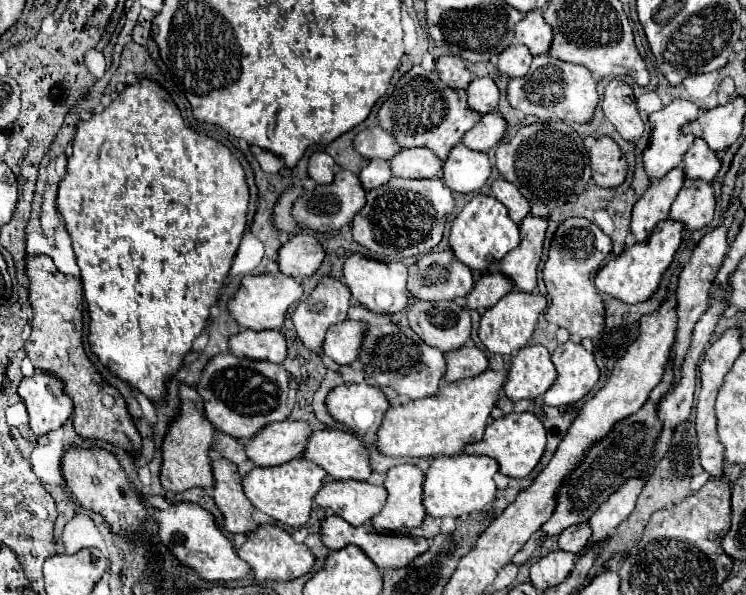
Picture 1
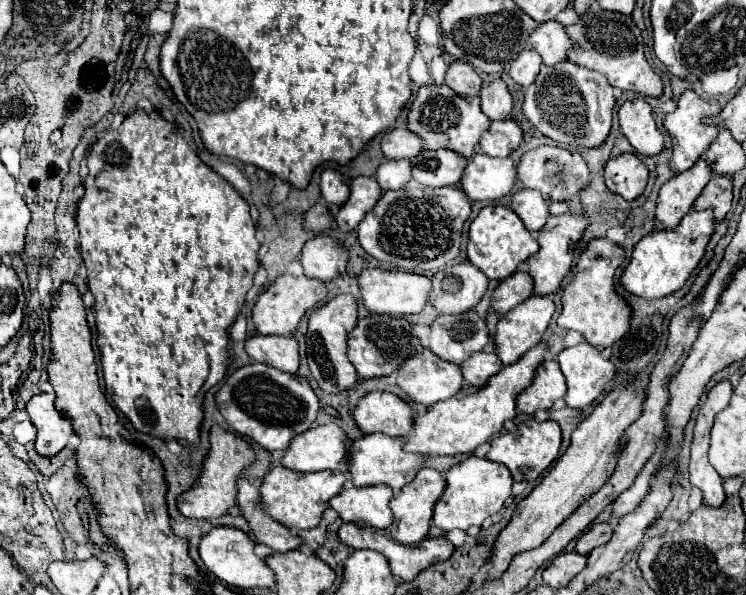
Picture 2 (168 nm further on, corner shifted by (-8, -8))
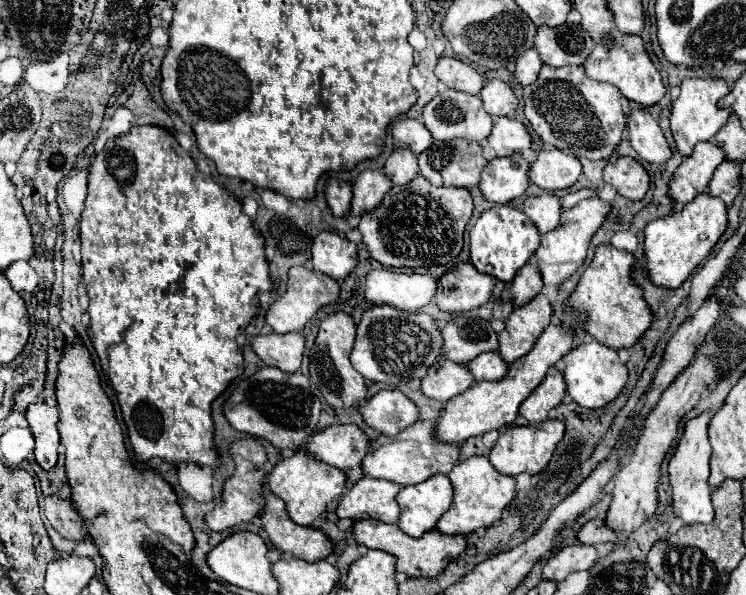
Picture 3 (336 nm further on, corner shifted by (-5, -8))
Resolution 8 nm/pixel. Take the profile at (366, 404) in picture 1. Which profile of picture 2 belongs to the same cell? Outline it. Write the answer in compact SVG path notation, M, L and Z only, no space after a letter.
M370 392L360 398L352 416L364 434L382 432L392 438L404 438L412 430L414 410L396 394Z

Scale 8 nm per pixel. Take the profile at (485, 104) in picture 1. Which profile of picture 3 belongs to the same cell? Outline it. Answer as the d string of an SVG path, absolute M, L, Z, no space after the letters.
M487 80L481 90L481 100L485 104L485 110L497 118L497 116L513 116L517 110L517 96L513 94L511 86L501 80Z

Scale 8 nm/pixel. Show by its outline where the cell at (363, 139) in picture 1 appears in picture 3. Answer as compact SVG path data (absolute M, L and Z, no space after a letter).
M409 118L393 124L393 138L397 146L409 148L417 154L425 152L433 144L433 136L425 128L425 124L419 120L409 120Z

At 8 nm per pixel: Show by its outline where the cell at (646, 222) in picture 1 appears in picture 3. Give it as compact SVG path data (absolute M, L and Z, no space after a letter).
M701 142L695 146L695 150L683 158L679 168L673 172L673 178L669 182L669 196L677 204L691 202L697 194L707 192L707 184L711 182L711 176L715 168L725 160L725 152L713 144L713 142Z

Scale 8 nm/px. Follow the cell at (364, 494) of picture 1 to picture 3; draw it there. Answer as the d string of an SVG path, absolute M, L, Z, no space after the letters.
M365 476L349 492L343 494L337 506L339 518L351 518L353 522L373 518L387 524L397 524L399 506L395 496L401 486L389 480L377 480Z

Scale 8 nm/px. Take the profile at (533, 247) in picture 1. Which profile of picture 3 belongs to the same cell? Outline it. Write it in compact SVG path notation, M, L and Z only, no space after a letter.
M601 198L583 200L575 208L563 210L563 214L561 214L561 228L557 228L557 232L543 234L541 236L541 246L535 252L537 264L541 268L543 282L547 286L559 286L559 284L563 284L567 278L571 278L579 270L579 266L587 258L587 248L589 248L591 238L605 224L609 214L611 214L611 206L607 202L603 202Z

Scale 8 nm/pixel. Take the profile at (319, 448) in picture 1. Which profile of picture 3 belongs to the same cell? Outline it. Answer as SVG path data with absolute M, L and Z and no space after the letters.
M421 420L419 422L419 434L415 428L411 428L405 434L399 434L397 438L381 438L371 444L371 450L367 452L363 460L363 472L371 478L383 478L397 482L399 486L419 484L435 474L449 474L451 468L459 462L459 444L447 444L439 442L435 438L435 426L437 420Z

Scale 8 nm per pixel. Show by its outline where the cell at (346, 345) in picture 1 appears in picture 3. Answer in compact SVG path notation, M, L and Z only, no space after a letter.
M373 306L363 312L357 326L357 340L351 352L351 364L373 382L397 386L401 382L421 380L441 356L441 332L435 320L425 312L405 312L393 306Z

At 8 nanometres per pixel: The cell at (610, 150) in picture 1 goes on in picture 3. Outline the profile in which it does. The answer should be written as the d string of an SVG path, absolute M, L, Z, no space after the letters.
M621 156L603 168L603 180L629 200L641 200L649 190L649 174L631 156Z

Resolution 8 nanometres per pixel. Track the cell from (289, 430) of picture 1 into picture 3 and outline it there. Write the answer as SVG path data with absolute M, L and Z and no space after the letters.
M345 424L345 426L329 426L317 432L311 438L307 450L325 464L343 470L349 482L355 484L365 476L361 462L363 456L369 452L369 446L371 440L359 426Z

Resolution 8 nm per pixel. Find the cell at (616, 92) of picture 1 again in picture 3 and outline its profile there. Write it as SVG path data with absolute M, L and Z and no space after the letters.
M633 110L629 116L629 142L637 154L651 164L663 164L671 158L671 148L659 122L647 110Z

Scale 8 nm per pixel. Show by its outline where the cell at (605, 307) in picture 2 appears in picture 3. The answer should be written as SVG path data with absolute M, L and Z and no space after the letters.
M597 246L595 258L583 272L577 290L571 294L569 304L573 308L583 308L589 312L585 330L601 344L619 350L633 346L643 332L651 326L653 312L643 298L643 290L639 290L631 280L635 258L625 250L617 250L615 246Z

